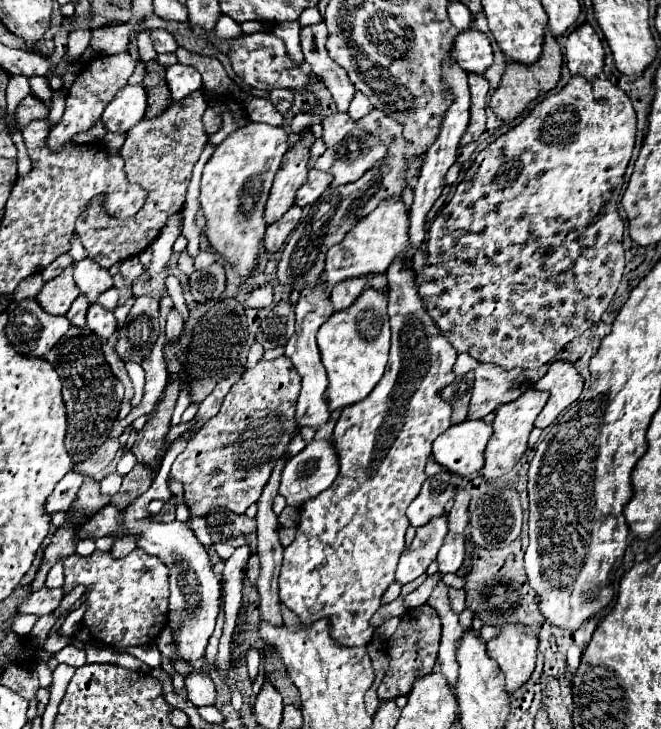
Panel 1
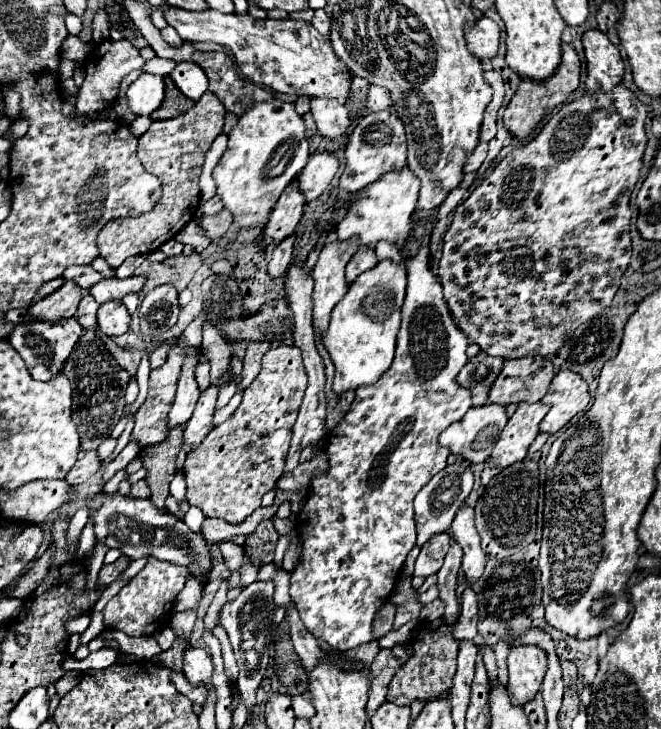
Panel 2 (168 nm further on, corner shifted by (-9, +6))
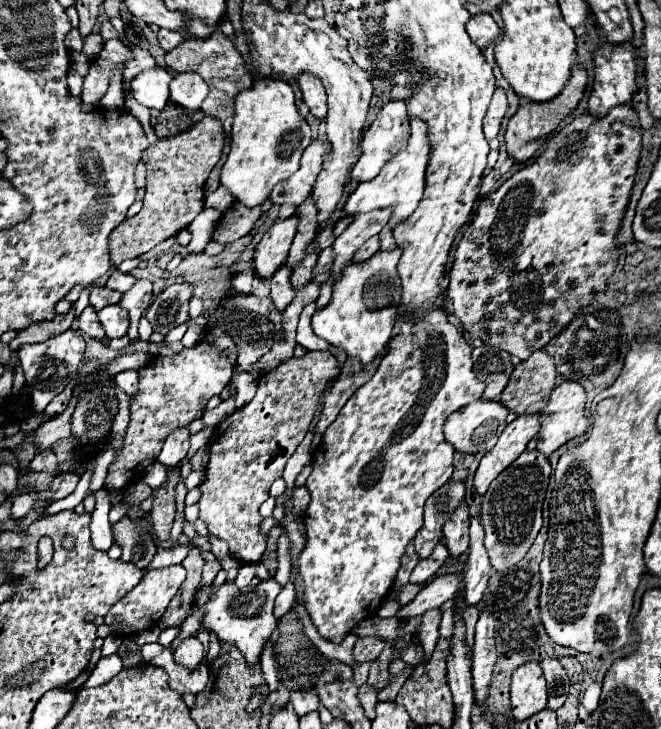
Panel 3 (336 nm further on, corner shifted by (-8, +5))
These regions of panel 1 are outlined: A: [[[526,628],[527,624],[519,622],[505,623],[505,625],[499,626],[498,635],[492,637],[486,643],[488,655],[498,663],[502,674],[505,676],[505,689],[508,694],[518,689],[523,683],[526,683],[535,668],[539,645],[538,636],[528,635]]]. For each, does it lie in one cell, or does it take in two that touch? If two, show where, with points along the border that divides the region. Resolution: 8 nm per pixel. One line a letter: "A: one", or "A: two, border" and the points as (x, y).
A: one

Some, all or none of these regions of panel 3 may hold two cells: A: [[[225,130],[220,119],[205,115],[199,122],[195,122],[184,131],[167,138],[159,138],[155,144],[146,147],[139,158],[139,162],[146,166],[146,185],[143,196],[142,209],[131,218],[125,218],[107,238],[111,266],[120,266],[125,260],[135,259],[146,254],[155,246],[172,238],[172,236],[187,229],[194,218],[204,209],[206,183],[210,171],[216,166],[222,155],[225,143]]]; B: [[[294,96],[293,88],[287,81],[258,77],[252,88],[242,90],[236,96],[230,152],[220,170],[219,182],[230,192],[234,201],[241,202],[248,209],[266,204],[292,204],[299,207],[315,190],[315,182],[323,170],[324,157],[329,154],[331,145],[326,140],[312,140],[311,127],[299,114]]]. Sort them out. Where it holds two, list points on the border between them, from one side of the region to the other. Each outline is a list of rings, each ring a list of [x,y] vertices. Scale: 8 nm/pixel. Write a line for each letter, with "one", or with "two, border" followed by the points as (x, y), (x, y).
A: one
B: two, border (312, 140), (300, 156), (299, 167), (271, 190), (268, 203)

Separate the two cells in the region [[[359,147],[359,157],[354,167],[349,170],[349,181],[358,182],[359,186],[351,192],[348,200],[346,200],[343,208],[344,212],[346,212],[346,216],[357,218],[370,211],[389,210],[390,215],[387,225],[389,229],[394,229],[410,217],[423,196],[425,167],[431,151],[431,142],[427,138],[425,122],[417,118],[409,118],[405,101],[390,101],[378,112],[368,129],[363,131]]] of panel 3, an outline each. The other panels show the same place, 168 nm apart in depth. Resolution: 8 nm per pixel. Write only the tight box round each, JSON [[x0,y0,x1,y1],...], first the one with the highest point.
[[349,101,411,183],[343,118,431,229]]

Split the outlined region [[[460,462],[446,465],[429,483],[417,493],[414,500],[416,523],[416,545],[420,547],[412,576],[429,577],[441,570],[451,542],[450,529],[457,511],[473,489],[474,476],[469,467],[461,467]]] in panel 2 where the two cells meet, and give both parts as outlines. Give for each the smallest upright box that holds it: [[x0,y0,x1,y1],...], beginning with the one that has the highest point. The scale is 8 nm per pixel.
[[414,462,474,547],[412,532,450,578]]

